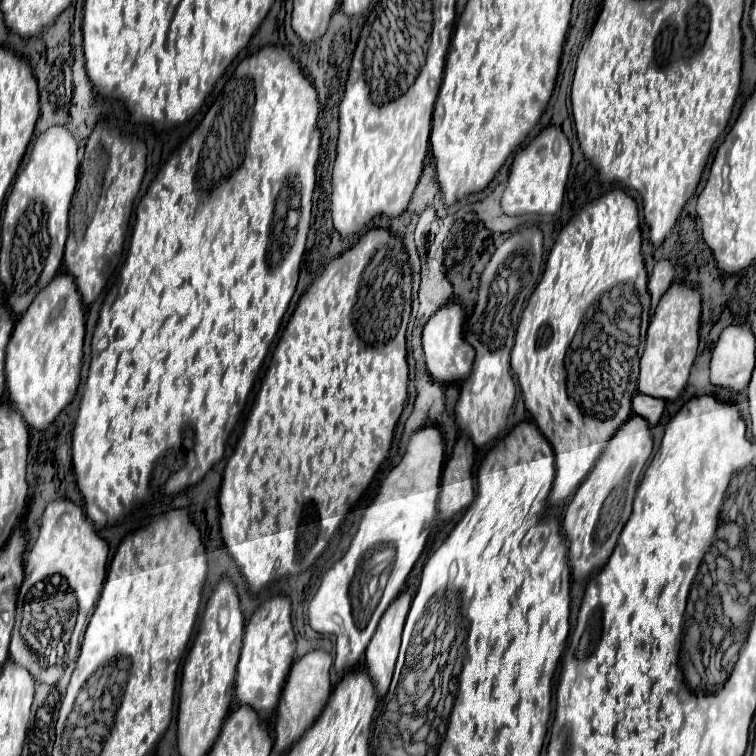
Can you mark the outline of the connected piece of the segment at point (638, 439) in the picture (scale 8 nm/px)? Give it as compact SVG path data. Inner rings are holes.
M631 417L615 435L613 439L609 441L607 449L603 451L603 455L599 457L597 465L593 467L593 471L589 473L589 477L581 483L581 487L577 489L575 497L571 499L571 503L567 505L567 511L565 511L565 519L563 519L563 533L565 533L565 539L567 539L567 545L569 545L569 557L571 557L571 565L577 567L579 565L579 557L583 555L583 537L589 529L595 527L597 519L599 519L599 513L601 513L601 505L603 501L607 499L607 495L611 493L611 489L623 479L627 477L629 469L639 461L647 461L647 457L651 455L653 451L653 439L651 439L651 431L649 431L649 425L645 419L641 417Z

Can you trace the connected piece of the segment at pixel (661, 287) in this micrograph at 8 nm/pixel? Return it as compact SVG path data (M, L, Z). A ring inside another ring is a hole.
M667 259L657 261L651 277L649 277L649 293L651 293L651 311L655 311L659 299L663 297L663 293L669 289L673 281L673 265Z

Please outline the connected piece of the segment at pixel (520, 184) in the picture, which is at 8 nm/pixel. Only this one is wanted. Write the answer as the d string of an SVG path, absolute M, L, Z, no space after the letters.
M549 125L543 129L525 149L515 155L511 165L509 181L501 197L501 209L505 215L527 215L541 213L551 215L557 213L563 205L565 185L571 169L571 143L561 131L561 127Z

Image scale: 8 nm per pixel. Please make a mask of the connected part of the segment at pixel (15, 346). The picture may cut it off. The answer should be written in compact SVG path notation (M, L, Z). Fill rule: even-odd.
M59 273L23 313L7 345L7 391L11 403L33 429L47 429L71 403L79 385L85 339L85 313L71 275ZM71 283L71 297L69 297Z

